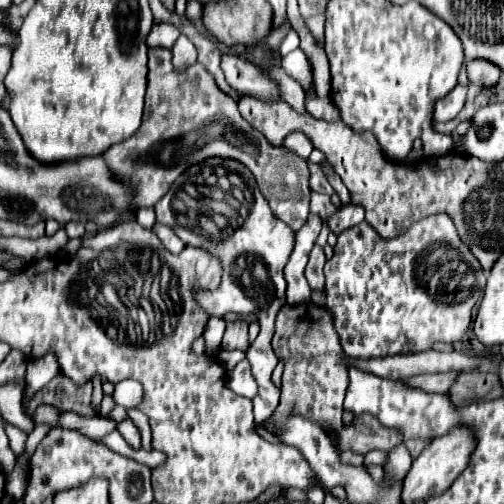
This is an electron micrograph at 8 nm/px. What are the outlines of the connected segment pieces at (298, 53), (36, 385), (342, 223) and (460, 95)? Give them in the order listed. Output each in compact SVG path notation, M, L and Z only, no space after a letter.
M296 48L288 56L284 56L282 58L282 66L284 66L286 74L290 74L294 80L298 80L302 84L304 90L308 88L310 72L308 72L308 66L306 66L306 54L300 48Z
M52 352L46 354L46 356L42 356L42 358L28 360L26 380L30 382L30 398L34 396L34 392L38 392L38 390L42 390L44 386L48 386L58 374L60 374L58 356L52 354Z
M350 202L346 206L340 206L336 210L336 214L328 220L328 224L330 224L330 230L340 234L342 230L346 230L346 228L350 228L350 226L362 222L362 220L364 220L364 208L360 204Z
M458 84L452 92L448 92L444 98L434 102L434 116L432 116L434 124L452 120L462 110L464 102L466 102L466 88Z

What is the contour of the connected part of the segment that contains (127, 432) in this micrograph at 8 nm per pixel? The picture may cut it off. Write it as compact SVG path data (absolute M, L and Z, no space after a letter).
M130 418L118 424L118 432L124 436L124 440L126 440L134 450L140 450L140 430L136 428L136 424L134 424Z

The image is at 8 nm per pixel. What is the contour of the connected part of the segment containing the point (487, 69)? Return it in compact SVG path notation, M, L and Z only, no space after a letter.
M470 60L466 64L466 70L468 70L470 82L480 84L480 86L492 86L500 78L498 66L494 66L492 62L486 62L486 60Z

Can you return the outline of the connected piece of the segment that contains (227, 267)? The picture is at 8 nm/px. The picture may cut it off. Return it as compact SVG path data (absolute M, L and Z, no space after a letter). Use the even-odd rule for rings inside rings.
M182 178L178 182L174 182L170 186L170 190L156 202L154 210L156 210L156 222L170 226L188 246L200 246L200 248L208 248L210 252L218 254L222 258L224 264L224 278L222 284L216 290L198 290L196 292L196 302L210 314L210 316L222 316L228 312L236 312L236 314L256 314L260 320L260 334L258 338L250 344L246 358L252 366L252 374L258 382L258 394L252 398L254 402L254 420L266 428L268 432L274 432L272 426L268 424L268 418L274 412L274 406L278 406L278 396L280 390L270 382L272 370L276 368L278 360L274 356L272 350L272 334L274 334L274 318L278 314L278 310L282 308L282 304L286 302L286 280L284 280L284 266L294 250L294 230L284 224L282 220L278 220L266 198L262 194L254 194L256 204L254 210L250 210L250 218L246 218L244 226L234 230L234 234L226 240L218 240L212 242L210 238L204 238L188 228L182 228L180 224L176 224L176 212L172 210L172 194L176 192L176 188L182 184ZM240 260L246 260L246 266L240 266ZM244 272L248 272L248 282L244 282Z

